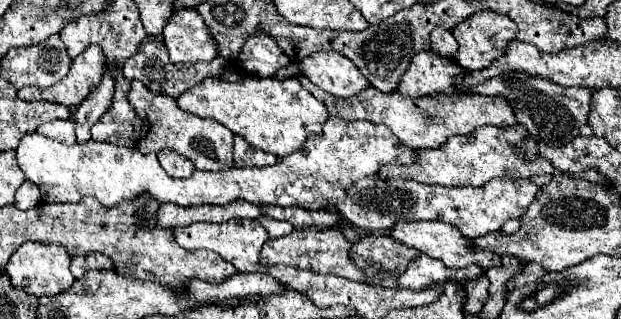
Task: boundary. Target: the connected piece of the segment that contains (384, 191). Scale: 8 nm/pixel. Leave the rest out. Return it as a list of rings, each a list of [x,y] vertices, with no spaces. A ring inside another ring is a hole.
[[[328,118],[322,134],[310,136],[300,150],[264,168],[234,168],[222,172],[194,172],[190,178],[170,178],[156,154],[140,154],[136,148],[124,148],[108,142],[86,142],[64,146],[38,132],[26,134],[16,148],[16,158],[26,178],[34,182],[42,196],[50,202],[78,202],[86,196],[98,198],[104,206],[120,200],[132,200],[148,194],[164,204],[198,206],[198,204],[230,204],[246,200],[256,206],[300,206],[304,210],[336,210],[354,226],[370,232],[388,232],[394,222],[442,220],[458,226],[468,238],[480,238],[500,230],[510,218],[524,216],[534,200],[538,186],[530,180],[496,178],[482,188],[446,188],[412,180],[382,180],[378,170],[382,164],[416,162],[416,150],[404,146],[384,124],[348,122]]]

